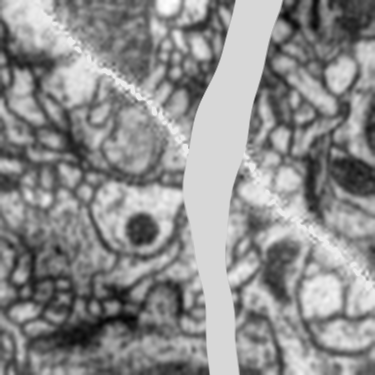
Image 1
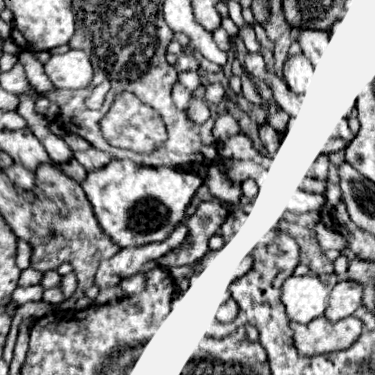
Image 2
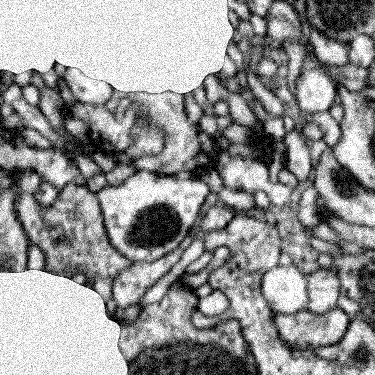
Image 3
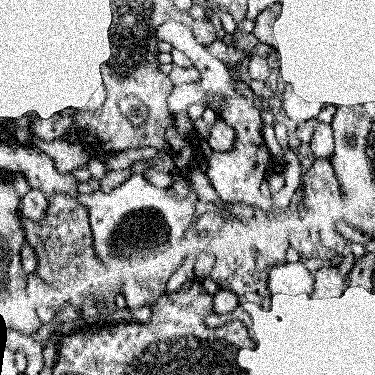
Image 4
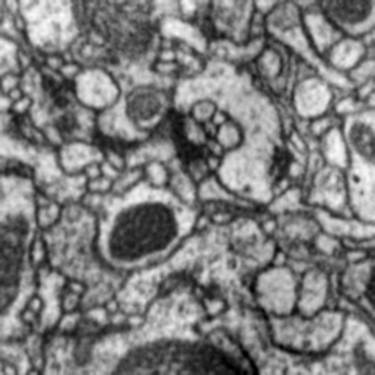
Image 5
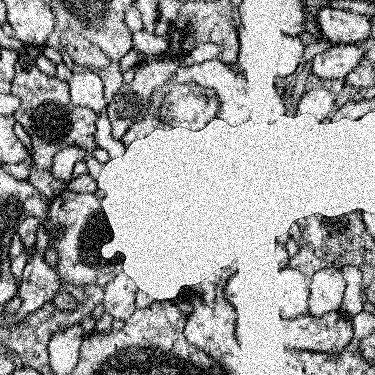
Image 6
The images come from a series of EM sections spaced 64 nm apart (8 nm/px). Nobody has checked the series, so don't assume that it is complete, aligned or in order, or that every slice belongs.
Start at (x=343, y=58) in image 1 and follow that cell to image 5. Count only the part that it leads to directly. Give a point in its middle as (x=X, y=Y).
(x=313, y=99)

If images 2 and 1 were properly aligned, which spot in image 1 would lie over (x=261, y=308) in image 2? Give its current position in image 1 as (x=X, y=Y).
(x=270, y=308)

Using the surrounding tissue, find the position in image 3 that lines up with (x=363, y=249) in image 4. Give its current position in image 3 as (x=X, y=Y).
(x=353, y=252)

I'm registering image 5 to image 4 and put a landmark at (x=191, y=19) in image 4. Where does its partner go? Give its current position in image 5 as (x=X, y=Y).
(x=201, y=16)

